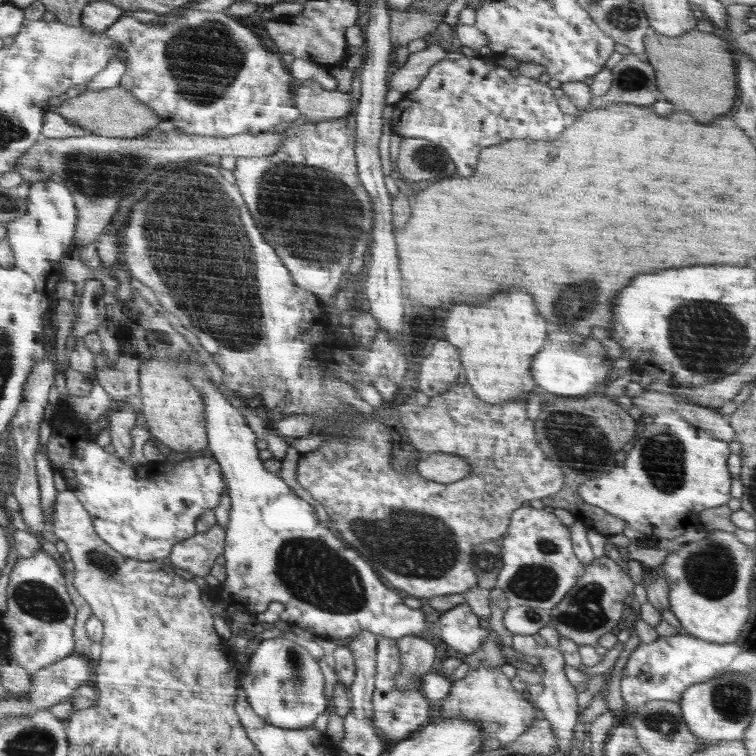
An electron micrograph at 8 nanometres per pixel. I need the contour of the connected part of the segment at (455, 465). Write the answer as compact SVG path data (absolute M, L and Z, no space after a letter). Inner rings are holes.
M433 451L433 454L422 458L416 472L428 480L444 484L462 480L472 473L468 462L456 454L445 454L444 451Z

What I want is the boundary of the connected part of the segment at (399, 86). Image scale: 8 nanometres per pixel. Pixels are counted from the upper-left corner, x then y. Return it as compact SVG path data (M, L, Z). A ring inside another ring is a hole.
M436 43L428 45L417 53L410 53L402 68L398 68L392 74L391 81L387 83L388 88L398 90L403 94L416 90L419 83L427 76L436 62L447 60L447 48Z

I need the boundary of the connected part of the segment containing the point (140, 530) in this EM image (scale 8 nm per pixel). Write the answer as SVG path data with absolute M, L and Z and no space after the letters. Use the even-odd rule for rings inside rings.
M69 395L67 397L61 397L61 403L57 408L57 414L59 417L56 418L52 425L53 432L49 440L48 456L51 459L51 463L54 465L55 470L64 476L68 488L73 490L79 496L79 499L85 504L88 510L91 511L91 515L96 520L96 532L98 532L98 534L100 534L100 536L106 542L108 542L108 544L111 544L122 554L125 554L129 558L134 558L136 560L142 560L144 562L158 560L169 561L169 557L172 556L172 552L174 552L176 545L180 544L180 542L186 541L187 539L194 538L199 533L197 524L200 520L200 517L202 517L202 515L204 515L204 513L210 509L214 511L214 508L220 504L222 492L226 486L224 486L225 479L222 478L222 470L220 469L216 458L212 459L204 456L199 458L186 459L181 463L170 462L170 470L172 470L172 472L168 473L168 475L160 477L152 475L145 479L143 476L141 477L141 475L136 472L136 470L134 470L134 466L126 464L126 462L124 462L124 460L116 453L110 454L110 452L104 448L104 446L100 446L100 444L98 444L96 441L96 434L90 434L90 428L86 428L86 426L82 426L82 428L80 428L80 426L74 422L74 418L70 416L72 408L70 404L68 404L68 398L70 398Z

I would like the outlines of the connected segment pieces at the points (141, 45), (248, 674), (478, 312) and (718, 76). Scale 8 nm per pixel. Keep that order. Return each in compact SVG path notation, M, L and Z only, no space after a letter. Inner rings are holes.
M188 9L188 13L184 15L178 15L174 21L166 21L166 18L161 18L159 21L144 23L138 20L136 16L131 13L124 15L114 26L106 31L110 38L114 38L116 42L122 42L123 50L127 53L127 60L130 67L124 75L122 85L129 91L132 91L144 103L154 107L161 116L164 116L164 120L171 121L177 127L182 128L187 133L193 135L202 136L214 136L214 137L229 137L240 134L260 134L270 131L272 126L276 124L291 125L292 120L298 120L298 116L301 116L301 112L296 110L295 100L292 100L292 76L288 72L288 68L284 66L282 58L272 52L264 42L262 38L250 30L248 26L244 26L242 22L226 16L222 10L210 11L206 9Z
M272 638L262 640L255 648L249 658L246 672L240 676L240 687L246 692L246 698L254 713L264 718L272 726L284 727L290 730L302 730L314 726L314 720L326 712L328 708L328 698L324 694L324 675L318 668L318 662L310 656L306 648L292 640L282 638Z
M508 290L492 302L476 306L454 306L446 320L446 340L460 346L464 354L463 374L478 398L490 404L528 400L530 392L538 392L530 372L534 356L546 342L546 320L534 308L534 300L524 290ZM536 312L536 316L534 316Z
M698 29L688 30L682 38L650 32L644 48L646 60L656 69L656 74L660 74L660 90L676 104L676 110L688 110L698 122L706 124L732 108L736 100L736 72L724 40Z

